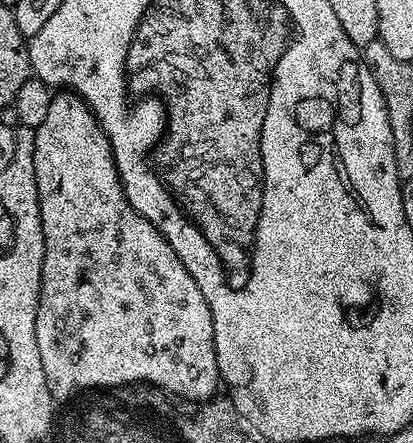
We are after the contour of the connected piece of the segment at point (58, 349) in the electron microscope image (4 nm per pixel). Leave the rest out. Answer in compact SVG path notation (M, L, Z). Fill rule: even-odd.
M61 90L61 91L58 91L58 92L61 92L61 93L59 93L59 94L58 94L58 96L57 96L57 94L56 94L56 95L54 95L54 96L53 96L53 97L52 97L52 100L51 100L51 102L50 102L50 106L49 106L49 107L48 107L48 113L47 113L47 118L45 118L45 119L44 119L44 121L43 121L43 124L42 124L42 125L39 125L39 126L38 126L38 128L36 128L36 129L35 129L35 131L34 131L34 133L33 133L33 157L34 157L34 158L35 158L35 182L36 182L36 183L37 183L37 193L38 193L38 194L39 194L39 210L40 210L40 211L41 211L41 221L42 221L42 222L43 222L43 238L44 238L44 239L45 239L45 253L44 253L44 254L43 254L43 274L42 274L42 275L41 275L41 293L40 293L40 294L39 294L39 306L38 306L38 307L37 307L37 317L36 317L36 318L35 318L35 338L39 338L39 358L43 358L43 374L47 374L47 386L48 386L48 387L49 387L49 389L50 389L50 390L51 390L51 394L52 394L52 395L53 395L53 396L54 396L54 398L61 398L61 396L73 396L73 395L75 395L75 394L76 394L76 392L81 392L81 391L83 391L83 390L84 390L84 388L89 388L89 390L96 390L96 389L97 389L97 387L98 387L98 386L99 386L99 385L100 385L100 384L115 384L115 383L116 383L116 382L117 382L117 381L124 381L124 380L134 380L134 377L139 377L139 376L142 376L142 379L144 379L144 378L146 378L146 377L149 377L149 380L155 380L155 381L157 381L157 383L161 383L161 384L165 384L165 385L168 385L168 386L169 386L169 388L173 388L173 390L174 390L174 391L178 391L178 392L183 392L183 393L184 393L184 397L185 397L185 399L186 399L186 401L187 401L187 402L200 402L200 401L204 401L204 400L208 400L208 399L210 399L210 398L213 398L213 397L216 397L216 396L217 396L217 395L218 395L218 393L217 393L217 384L218 384L218 388L219 388L219 381L220 381L220 380L221 380L221 375L220 375L220 374L219 374L219 366L218 366L218 365L217 365L217 359L216 359L216 358L215 358L215 330L214 330L214 329L213 329L213 323L212 323L212 322L211 322L211 306L207 306L207 298L203 298L203 290L199 290L199 285L197 285L197 284L196 284L196 282L195 282L195 278L191 278L191 274L187 274L187 266L183 266L183 262L179 262L179 254L175 254L175 250L171 250L171 246L170 246L170 245L169 245L169 243L168 243L168 242L167 242L167 238L166 238L166 237L165 237L165 236L164 236L164 235L163 235L163 234L159 234L159 230L155 230L155 226L154 226L154 225L153 225L153 224L152 224L152 223L151 223L151 222L147 222L147 218L143 218L143 214L139 214L139 213L138 213L138 212L137 212L137 211L136 211L136 210L134 210L134 208L133 208L133 207L132 207L132 206L131 206L131 202L127 202L127 194L126 194L126 193L125 193L125 191L124 191L124 190L123 190L123 186L122 186L122 185L121 185L121 179L120 179L120 178L119 178L119 174L118 174L118 173L117 173L117 167L116 167L116 166L115 166L115 158L114 158L114 157L113 157L113 151L112 151L112 150L111 150L111 142L110 142L110 141L109 141L109 139L108 139L108 138L107 138L107 134L106 134L106 133L105 133L105 131L103 131L103 129L102 129L102 128L101 128L101 123L100 123L100 122L99 122L99 121L98 121L98 120L97 120L97 115L96 115L96 114L94 114L94 112L92 112L92 111L91 111L91 110L90 110L90 108L89 108L89 106L88 106L88 104L86 104L86 103L85 103L85 101L84 101L84 100L82 100L82 99L81 99L81 97L80 97L80 96L78 96L78 95L76 95L76 94L74 94L74 93L73 93L73 92L72 92L72 91L69 91L69 90Z

